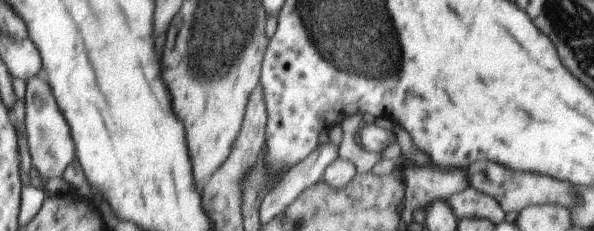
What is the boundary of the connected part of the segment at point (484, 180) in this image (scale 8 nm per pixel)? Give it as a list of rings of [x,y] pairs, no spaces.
[[[477,160],[476,163],[466,169],[466,173],[469,177],[469,184],[475,190],[495,198],[497,204],[506,213],[519,212],[525,207],[536,204],[558,204],[565,208],[571,208],[577,202],[577,194],[575,194],[572,184],[542,174],[509,170],[499,163],[489,162],[488,160]]]

